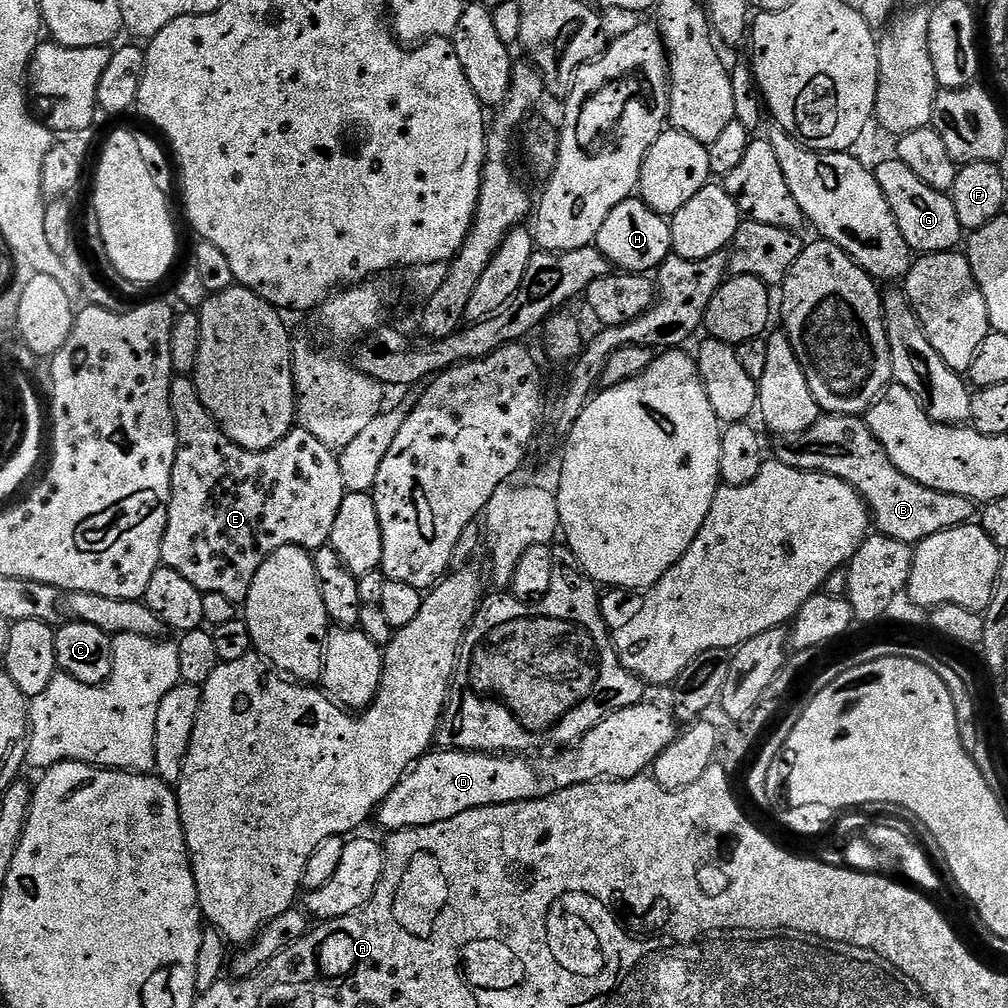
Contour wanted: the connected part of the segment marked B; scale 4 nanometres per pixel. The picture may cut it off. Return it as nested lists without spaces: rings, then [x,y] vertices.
[[[825,415],[807,432],[807,440],[805,448],[778,449],[774,452],[775,459],[804,472],[825,472],[844,480],[867,504],[875,527],[876,524],[880,527],[879,535],[915,546],[945,530],[944,516],[936,509],[938,493],[903,476],[863,419]]]

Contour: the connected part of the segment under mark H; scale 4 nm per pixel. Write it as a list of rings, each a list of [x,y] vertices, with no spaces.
[[[640,198],[623,200],[620,205],[602,222],[602,230],[598,230],[594,241],[608,259],[609,265],[616,264],[624,274],[655,273],[667,262],[672,251],[672,226],[665,217],[657,215]]]

